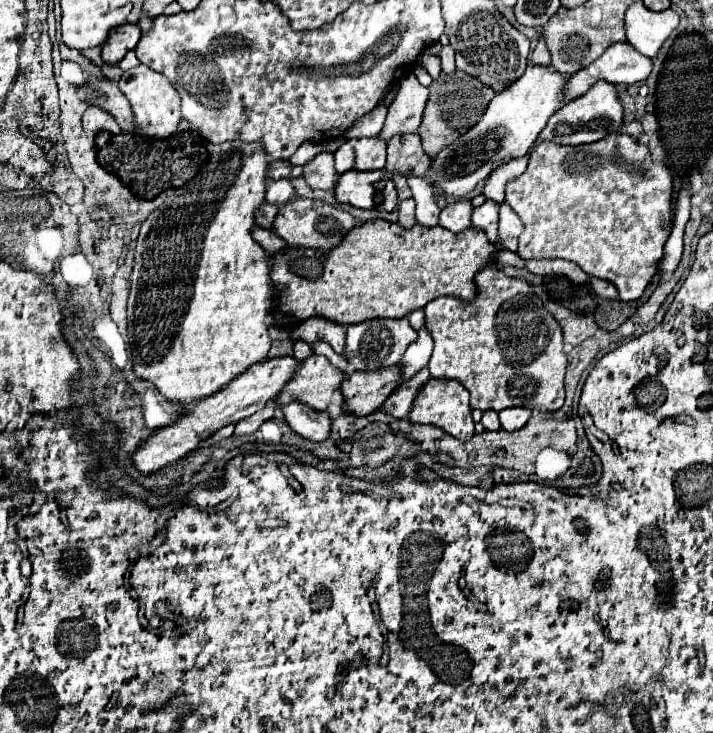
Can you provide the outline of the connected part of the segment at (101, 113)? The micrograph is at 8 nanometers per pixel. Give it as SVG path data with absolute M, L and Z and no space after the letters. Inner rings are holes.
M91 105L85 115L83 115L83 129L89 133L99 133L101 131L109 131L109 133L121 133L121 127L117 125L117 121L101 107Z

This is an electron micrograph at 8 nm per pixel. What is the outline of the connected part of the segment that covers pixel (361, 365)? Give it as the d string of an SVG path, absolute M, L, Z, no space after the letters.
M369 319L363 323L355 323L347 327L347 347L345 359L349 361L349 369L353 371L375 371L397 365L409 347L415 341L417 331L409 325L407 319Z

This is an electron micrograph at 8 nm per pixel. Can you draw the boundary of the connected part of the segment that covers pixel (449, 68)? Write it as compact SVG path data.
M443 47L439 59L441 59L441 69L443 69L443 73L447 73L447 75L455 73L455 69L457 69L457 67L455 67L455 51L453 51L451 47Z

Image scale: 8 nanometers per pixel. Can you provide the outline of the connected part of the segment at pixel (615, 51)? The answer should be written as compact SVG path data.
M615 43L587 69L581 69L579 73L569 77L567 101L571 97L587 93L587 89L599 79L609 81L613 85L617 83L631 85L637 81L645 81L651 71L653 71L653 61L649 57L633 51L631 43Z

